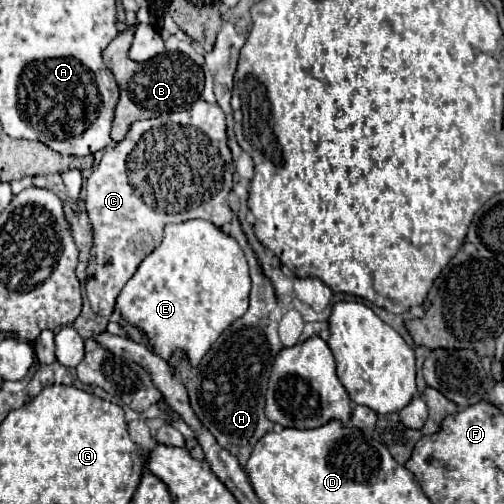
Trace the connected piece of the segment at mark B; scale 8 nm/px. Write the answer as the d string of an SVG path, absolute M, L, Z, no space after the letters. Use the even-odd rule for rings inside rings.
M129 27L127 31L123 31L103 51L103 61L113 71L115 81L119 85L119 93L121 93L115 109L113 127L111 127L111 139L115 143L119 143L125 137L133 121L189 109L201 97L201 91L203 91L203 69L201 69L201 63L197 63L199 53L193 49L193 45L177 45L175 51L167 53L167 63L155 63L155 61L135 63L135 61L129 61L127 57L127 51L133 39L133 29L135 27Z

